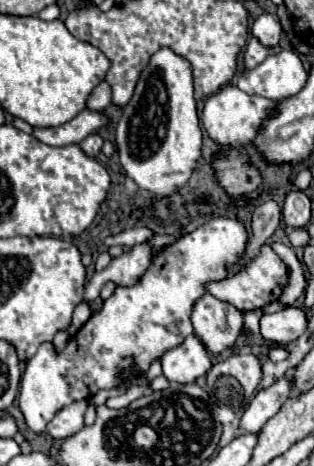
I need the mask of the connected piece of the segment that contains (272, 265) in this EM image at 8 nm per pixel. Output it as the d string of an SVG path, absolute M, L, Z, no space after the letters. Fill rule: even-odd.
M264 244L256 258L252 258L246 264L238 266L238 270L234 274L226 276L224 280L204 284L204 288L206 288L206 292L216 296L218 300L236 306L240 312L248 312L248 310L264 308L270 302L276 302L286 284L288 284L288 268L286 268L286 264L278 258L278 254L268 244Z

